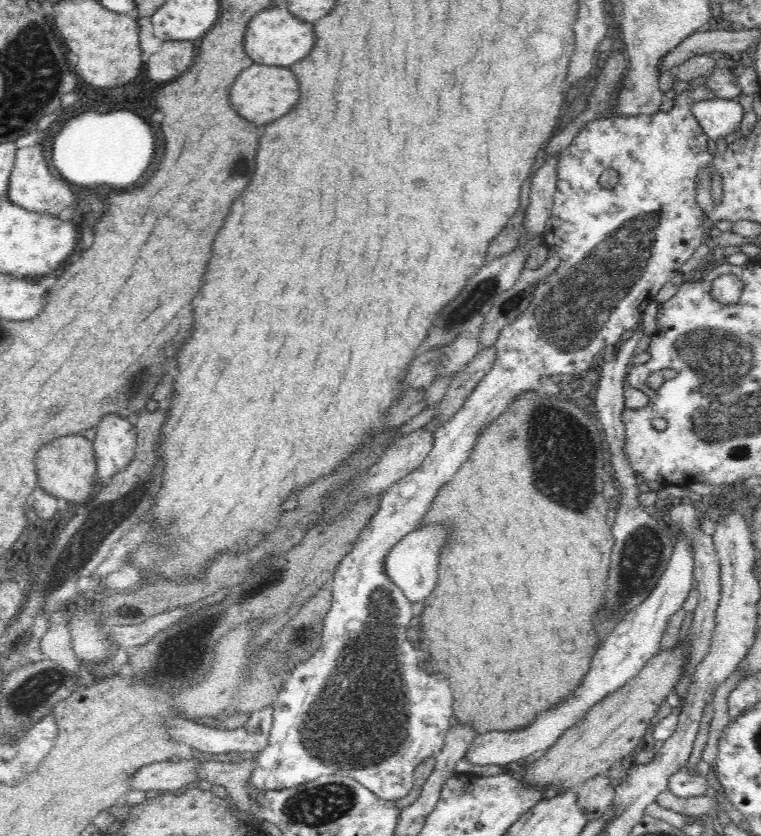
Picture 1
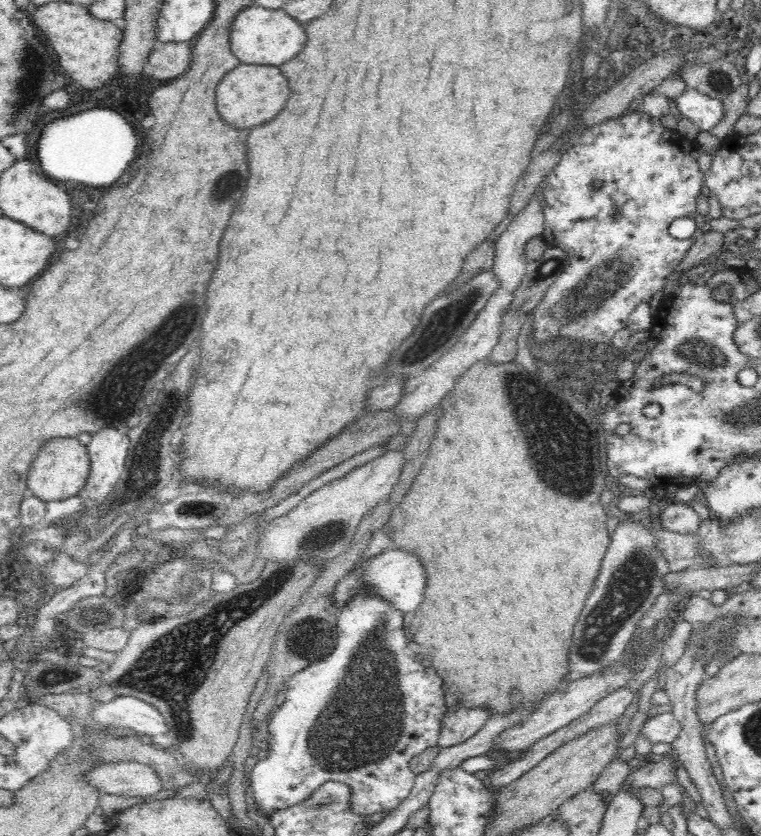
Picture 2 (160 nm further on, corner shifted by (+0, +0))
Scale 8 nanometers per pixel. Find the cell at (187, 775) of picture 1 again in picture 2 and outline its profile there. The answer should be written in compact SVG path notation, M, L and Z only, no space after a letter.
M136 761L100 763L87 772L85 780L101 792L128 798L145 797L163 789L156 771L149 764Z

